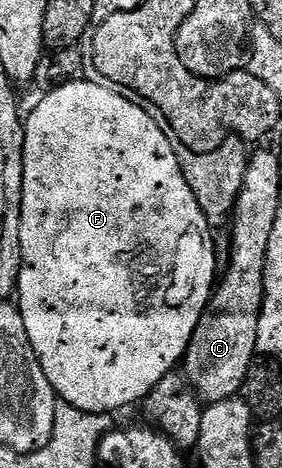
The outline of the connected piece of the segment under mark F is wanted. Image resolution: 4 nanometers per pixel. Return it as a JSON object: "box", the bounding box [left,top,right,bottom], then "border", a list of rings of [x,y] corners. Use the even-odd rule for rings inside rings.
{"box":[16,80,219,415],"border":[[[92,80],[67,83],[63,87],[52,89],[40,98],[42,101],[30,113],[28,110],[25,117],[23,223],[21,224],[23,259],[16,296],[21,297],[19,308],[23,315],[23,323],[27,323],[27,335],[31,339],[31,347],[43,367],[43,375],[47,375],[58,398],[66,401],[71,407],[79,407],[79,411],[113,415],[116,414],[116,409],[125,409],[136,401],[137,404],[144,402],[145,396],[168,373],[174,372],[182,364],[185,354],[189,351],[191,339],[195,335],[195,327],[207,312],[209,301],[213,298],[214,288],[219,281],[219,265],[217,269],[217,245],[213,242],[214,226],[207,223],[195,199],[181,170],[178,150],[170,134],[163,128],[162,122],[144,104],[130,99],[124,92],[108,84]]]}

